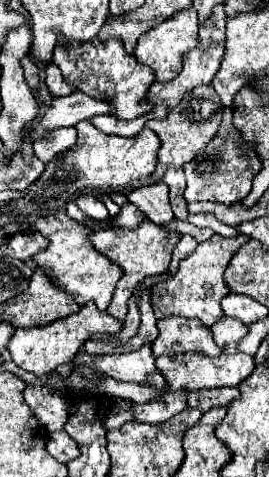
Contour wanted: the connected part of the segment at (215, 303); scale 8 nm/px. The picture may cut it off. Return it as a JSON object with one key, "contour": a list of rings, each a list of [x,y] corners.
{"contour":[[[213,234],[207,242],[197,244],[195,252],[179,262],[179,270],[175,276],[153,286],[153,294],[151,294],[153,306],[161,308],[161,316],[173,316],[173,314],[167,314],[167,306],[171,308],[171,304],[173,304],[173,308],[185,308],[185,312],[187,312],[185,316],[189,316],[189,318],[197,316],[205,326],[211,328],[223,316],[223,310],[219,304],[221,298],[229,294],[229,288],[223,280],[223,272],[231,260],[231,256],[249,240],[251,238],[247,238],[247,236],[223,238],[219,234]]]}

